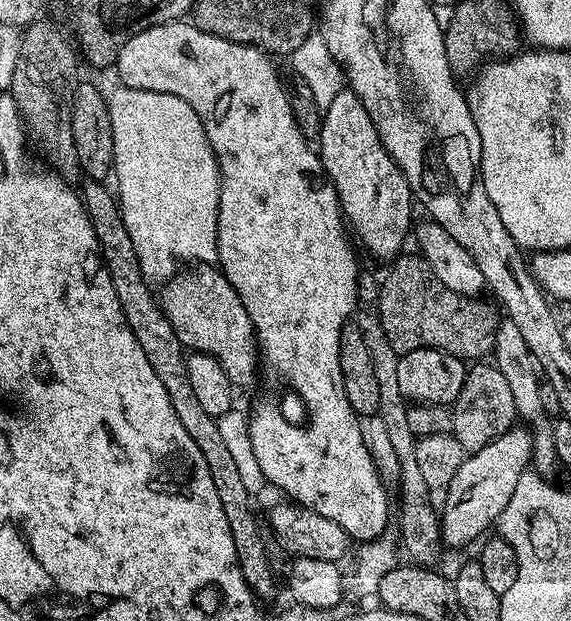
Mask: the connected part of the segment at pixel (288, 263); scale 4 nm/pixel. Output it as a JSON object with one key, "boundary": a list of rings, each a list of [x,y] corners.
{"boundary":[[[180,19],[166,21],[161,25],[150,25],[145,31],[133,34],[119,48],[119,55],[115,58],[113,69],[114,72],[119,72],[118,80],[129,87],[161,91],[185,99],[185,103],[189,103],[193,111],[197,111],[205,127],[205,135],[215,152],[215,158],[219,161],[219,210],[217,211],[217,239],[215,240],[219,256],[218,268],[229,279],[233,291],[237,291],[241,303],[245,303],[245,311],[249,311],[249,319],[255,328],[257,349],[262,360],[263,357],[267,360],[268,367],[287,384],[286,388],[290,392],[296,393],[302,399],[303,405],[307,408],[305,424],[287,421],[278,404],[275,403],[259,405],[255,410],[250,410],[249,439],[253,442],[253,452],[257,454],[257,463],[261,466],[264,482],[268,486],[276,485],[292,502],[304,505],[306,509],[312,509],[317,515],[325,515],[325,519],[333,519],[333,523],[340,525],[352,542],[364,543],[384,536],[383,527],[387,523],[387,489],[383,486],[382,479],[379,478],[380,466],[371,456],[371,447],[363,435],[361,418],[353,411],[353,407],[349,407],[349,399],[345,399],[345,383],[341,379],[339,340],[344,325],[352,320],[357,308],[361,270],[359,270],[359,261],[355,258],[356,246],[349,236],[343,211],[339,207],[339,197],[331,186],[330,179],[323,172],[323,163],[319,160],[318,152],[313,148],[312,142],[301,135],[293,119],[287,90],[281,77],[279,81],[279,73],[275,70],[274,63],[276,64],[262,49],[254,49],[252,45],[242,45],[233,43],[229,39],[214,37],[186,20]]]}

